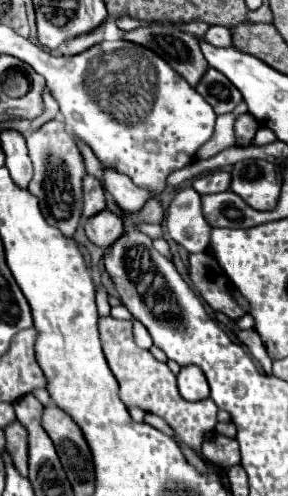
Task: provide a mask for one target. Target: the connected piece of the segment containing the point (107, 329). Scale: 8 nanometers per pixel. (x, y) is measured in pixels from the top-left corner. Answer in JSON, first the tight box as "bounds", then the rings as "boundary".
{"bounds":[99,316,217,456],"boundary":[[[101,316],[99,318],[99,332],[101,332],[103,352],[109,362],[109,368],[121,386],[123,404],[137,406],[149,414],[163,418],[173,428],[175,442],[189,446],[195,454],[201,456],[203,440],[209,432],[215,430],[215,424],[217,424],[215,402],[211,398],[205,398],[199,402],[183,400],[181,394],[177,392],[175,374],[167,368],[167,364],[159,362],[149,350],[143,350],[133,342],[131,324],[127,320],[115,320],[113,316]]]}

